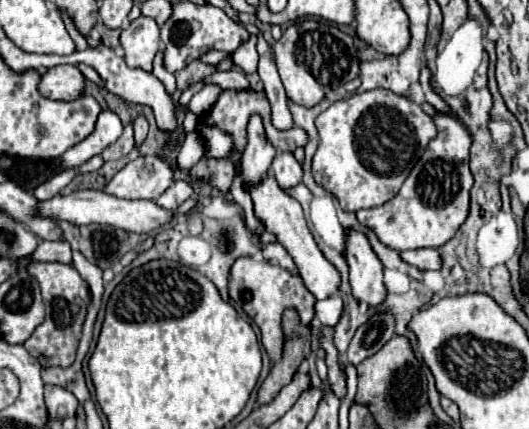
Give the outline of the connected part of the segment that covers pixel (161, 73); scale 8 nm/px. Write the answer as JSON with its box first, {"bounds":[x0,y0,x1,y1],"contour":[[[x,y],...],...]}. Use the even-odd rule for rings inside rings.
{"bounds":[153,51,177,95],"contour":[[[159,51],[157,53],[157,59],[155,59],[155,63],[153,63],[153,75],[165,85],[165,89],[167,89],[167,93],[169,95],[173,95],[175,91],[177,91],[177,85],[175,85],[175,77],[163,67],[163,53]]]}

